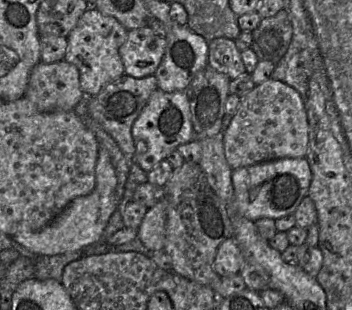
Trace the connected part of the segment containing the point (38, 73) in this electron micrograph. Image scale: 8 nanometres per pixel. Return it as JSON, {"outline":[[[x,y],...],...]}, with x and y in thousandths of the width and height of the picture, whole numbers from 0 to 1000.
{"outline":[[[182,194],[142,206],[114,197],[88,226],[68,310],[114,361],[207,358],[236,313],[224,226],[210,206]]]}

